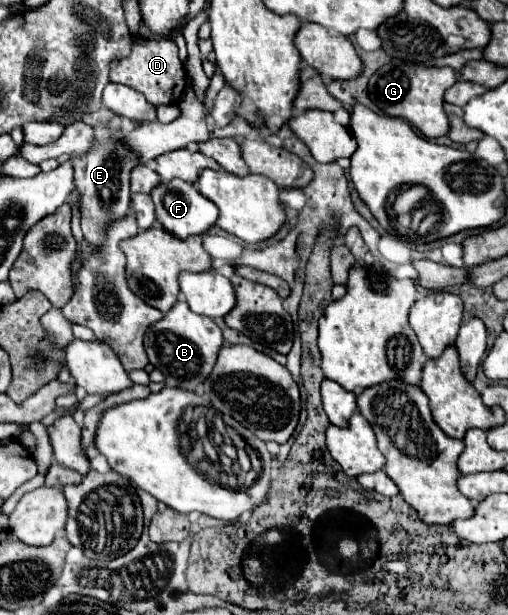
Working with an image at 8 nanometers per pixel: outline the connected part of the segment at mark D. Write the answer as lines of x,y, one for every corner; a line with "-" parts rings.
132,36
132,50
126,58
118,58
110,64
110,82
126,84
144,94
144,98
154,104
176,104
186,90
186,70
178,58
178,48
172,40
146,40

